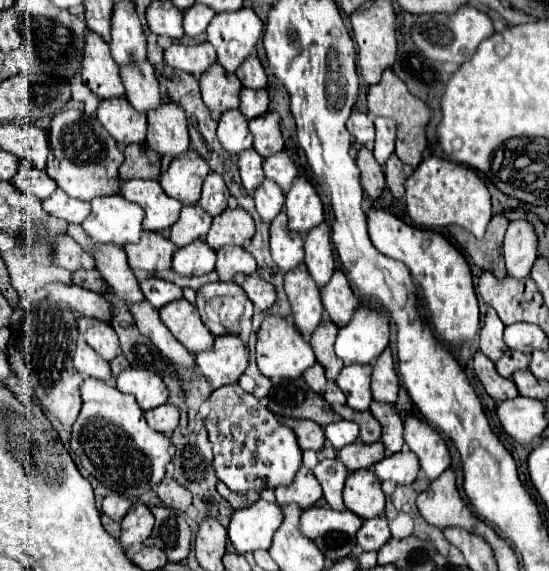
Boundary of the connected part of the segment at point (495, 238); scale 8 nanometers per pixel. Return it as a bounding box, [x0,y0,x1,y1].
[449,215,509,279]

